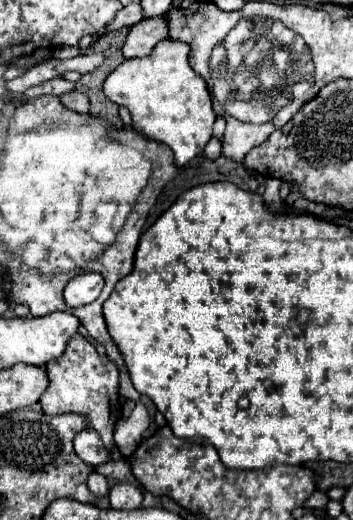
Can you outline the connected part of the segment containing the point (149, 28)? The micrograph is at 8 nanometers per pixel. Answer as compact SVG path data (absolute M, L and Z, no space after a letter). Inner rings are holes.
M162 16L140 20L138 24L130 26L130 32L122 46L122 54L124 58L148 56L152 48L164 38L168 38L168 22Z

